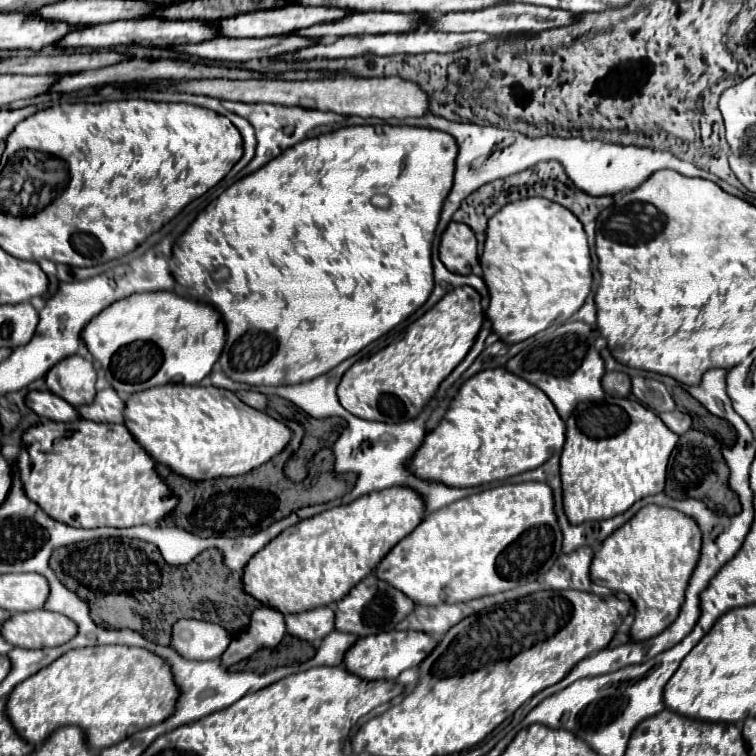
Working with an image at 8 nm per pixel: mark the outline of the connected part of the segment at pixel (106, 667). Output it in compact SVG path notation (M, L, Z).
M97 646L63 654L43 672L21 682L9 696L9 720L17 734L33 746L41 746L57 728L77 724L87 732L93 752L109 748L135 730L167 720L181 696L171 666L165 658L145 648Z

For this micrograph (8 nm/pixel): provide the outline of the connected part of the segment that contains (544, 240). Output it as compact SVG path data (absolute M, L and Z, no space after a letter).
M547 198L511 202L489 220L481 266L491 296L487 318L507 344L569 320L585 304L593 286L591 248L581 220Z

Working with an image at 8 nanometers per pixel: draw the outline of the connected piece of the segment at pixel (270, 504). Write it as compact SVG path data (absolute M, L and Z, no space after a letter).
M295 420L285 421L287 426L293 431L293 438L289 447L293 452L286 453L286 449L271 458L269 464L263 464L255 470L251 470L245 476L237 478L211 478L211 480L191 480L185 478L177 472L173 472L165 464L157 464L157 472L163 476L163 480L169 484L173 494L179 498L179 506L163 518L159 524L161 526L177 526L187 532L199 534L199 536L251 536L255 530L265 530L273 522L279 522L281 518L297 512L303 506L309 504L321 504L327 500L337 498L337 488L351 488L357 480L357 474L347 472L347 474L337 474L335 472L335 456L333 450L323 448L321 452L315 454L315 458L309 462L309 474L303 482L291 482L283 474L283 466L288 460L290 453L295 453L300 447L304 436L303 427Z

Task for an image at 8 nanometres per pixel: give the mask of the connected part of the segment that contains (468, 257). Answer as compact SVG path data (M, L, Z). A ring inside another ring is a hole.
M451 222L439 246L441 262L455 274L471 274L479 266L477 238L467 224Z

